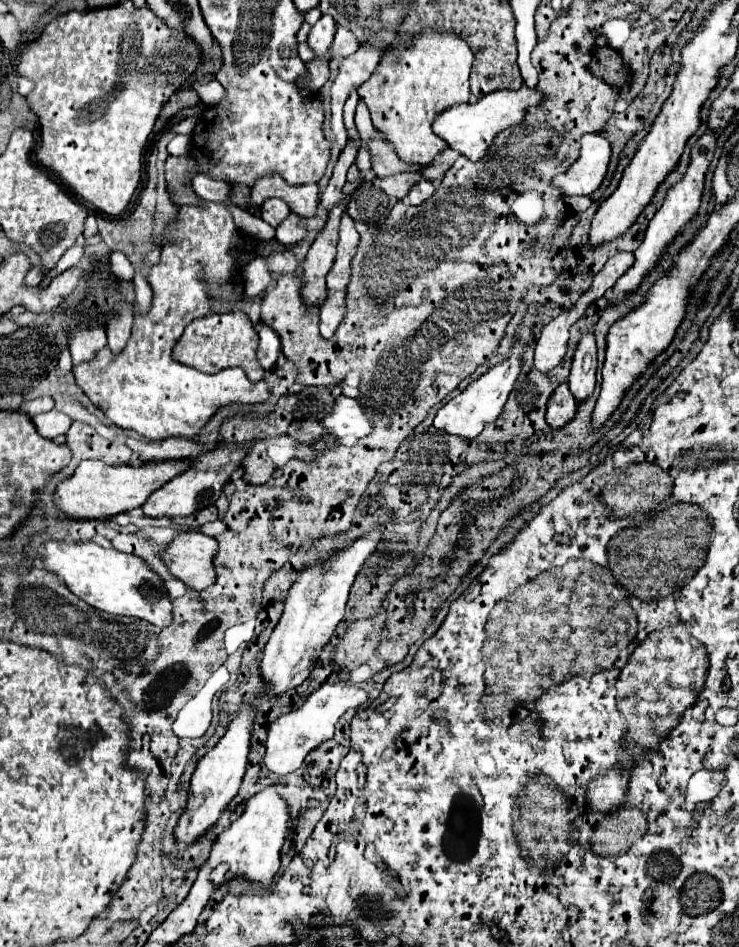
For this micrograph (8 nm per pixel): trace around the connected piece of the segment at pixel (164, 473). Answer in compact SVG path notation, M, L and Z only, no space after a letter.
M84 460L72 478L58 484L58 490L54 494L56 506L74 518L112 518L122 512L130 512L132 508L142 506L152 492L156 492L160 486L170 482L170 478L176 478L180 472L186 472L190 466L190 460L168 460L168 462L154 462L154 464L142 464L142 466L108 466L100 460Z

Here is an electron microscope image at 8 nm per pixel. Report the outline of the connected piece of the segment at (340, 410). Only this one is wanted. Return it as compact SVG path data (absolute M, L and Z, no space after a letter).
M340 396L328 410L326 416L320 420L332 436L344 438L344 436L358 436L364 438L372 432L372 422L364 414L364 408L358 400Z

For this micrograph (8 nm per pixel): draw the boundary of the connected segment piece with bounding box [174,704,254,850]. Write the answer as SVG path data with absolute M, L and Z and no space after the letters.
M242 704L238 718L230 724L230 728L222 736L222 740L198 762L196 772L192 776L186 808L180 814L178 824L174 828L174 838L176 838L178 850L188 848L198 838L202 838L218 822L220 814L228 808L232 798L238 794L238 788L240 788L240 782L242 782L242 776L244 776L244 768L246 768L246 756L250 752L252 716L254 716L254 708L248 706L248 704Z

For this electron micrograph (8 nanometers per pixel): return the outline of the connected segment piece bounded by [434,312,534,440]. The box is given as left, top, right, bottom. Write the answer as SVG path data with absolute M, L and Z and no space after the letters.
M528 312L524 316L524 320L522 320L520 330L518 330L520 340L514 344L514 354L508 360L504 360L502 364L494 366L490 372L480 376L464 392L460 392L456 398L452 398L446 406L442 406L438 410L438 414L434 418L434 426L438 430L442 430L446 434L452 434L452 436L460 436L464 440L474 440L484 430L486 424L494 422L500 416L500 412L502 412L502 408L506 404L506 398L508 398L508 394L510 394L510 390L512 390L512 386L514 386L514 382L516 382L516 378L520 374L520 356L518 354L522 352L524 340L530 336L530 328L534 326L532 320L534 320L534 316L532 316L532 312Z

